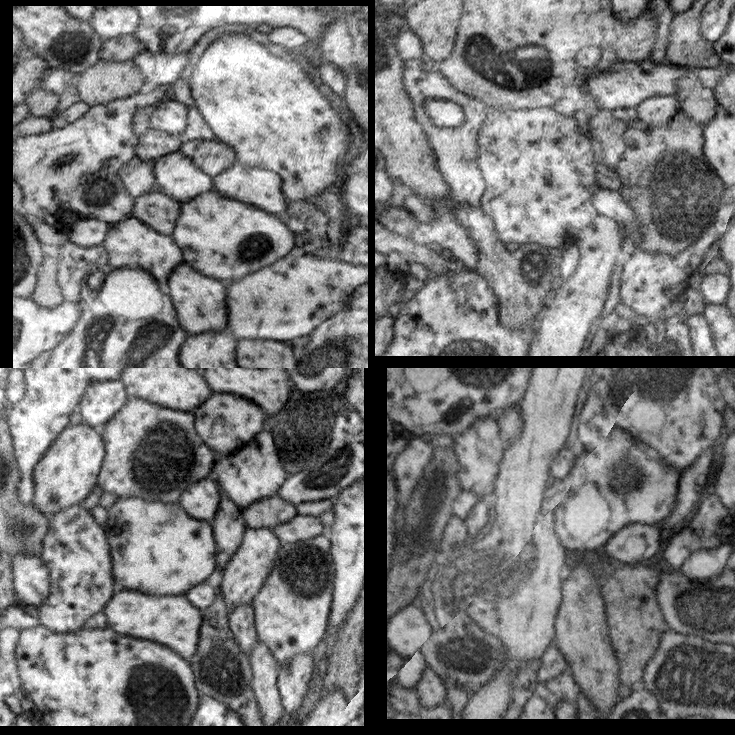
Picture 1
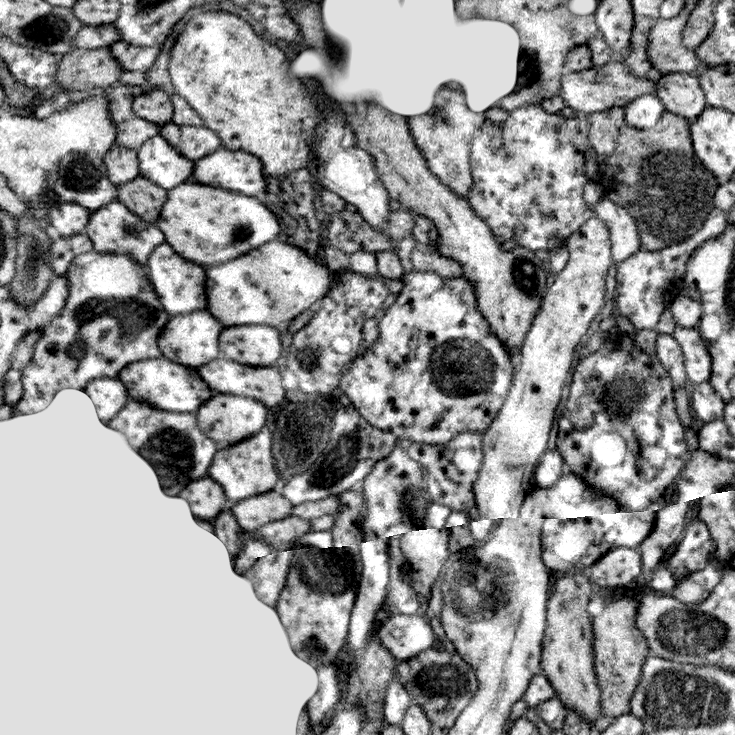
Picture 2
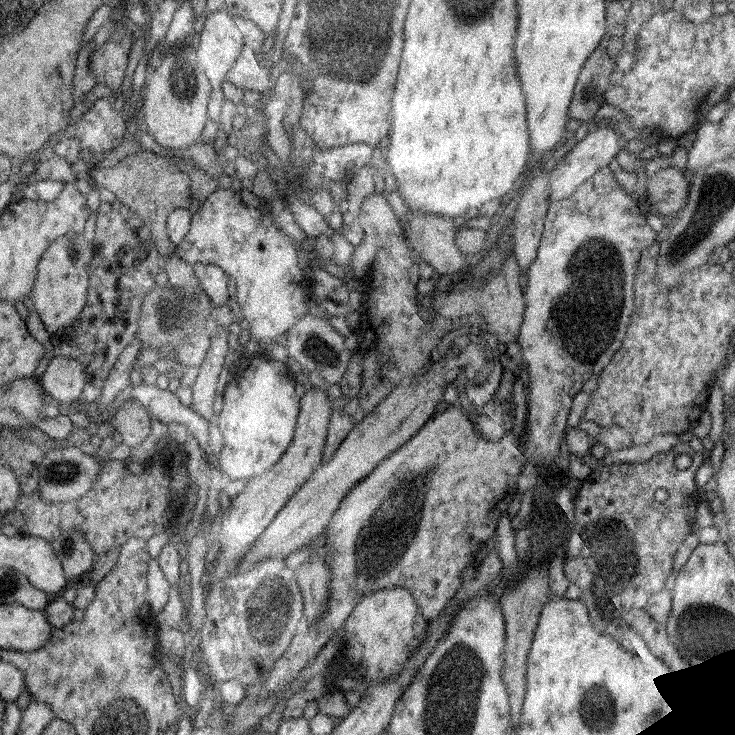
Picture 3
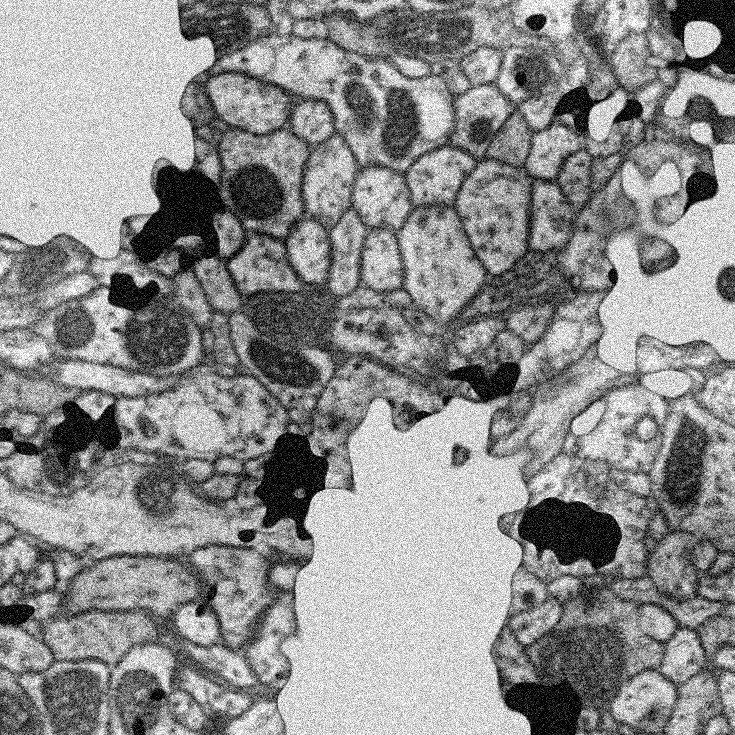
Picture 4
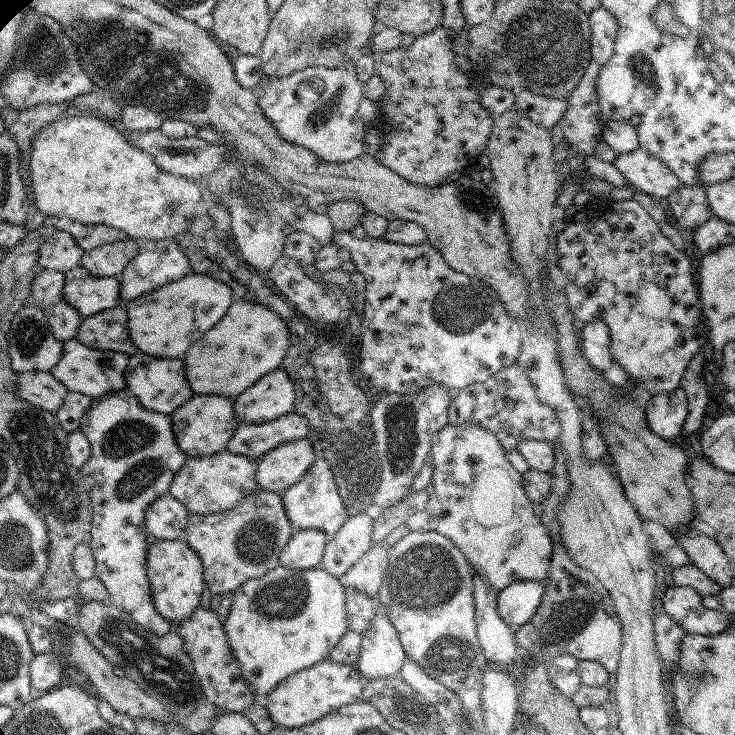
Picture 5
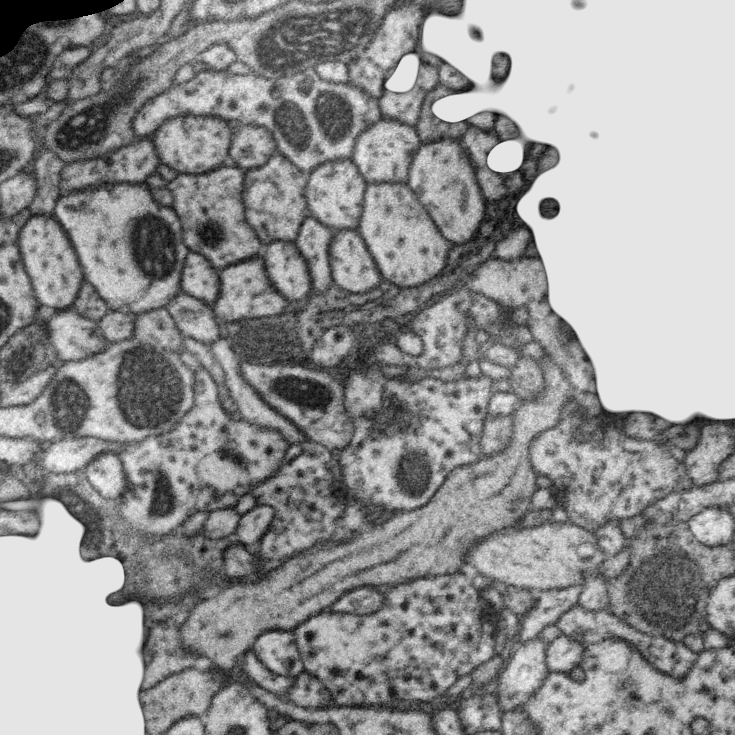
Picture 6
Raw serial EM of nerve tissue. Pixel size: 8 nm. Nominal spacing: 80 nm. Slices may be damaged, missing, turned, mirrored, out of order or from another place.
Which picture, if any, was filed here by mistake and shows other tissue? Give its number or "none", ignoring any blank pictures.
3

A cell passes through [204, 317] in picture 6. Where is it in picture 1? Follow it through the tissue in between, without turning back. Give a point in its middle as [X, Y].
[270, 512]

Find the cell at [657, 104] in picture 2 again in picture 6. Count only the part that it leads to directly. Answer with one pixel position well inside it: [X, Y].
[713, 527]

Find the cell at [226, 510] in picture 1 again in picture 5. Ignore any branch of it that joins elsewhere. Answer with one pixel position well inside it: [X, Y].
[361, 607]

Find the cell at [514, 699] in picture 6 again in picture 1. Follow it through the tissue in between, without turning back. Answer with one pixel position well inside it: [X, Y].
[727, 333]

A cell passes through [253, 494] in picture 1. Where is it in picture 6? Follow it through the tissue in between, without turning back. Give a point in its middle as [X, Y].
[245, 293]

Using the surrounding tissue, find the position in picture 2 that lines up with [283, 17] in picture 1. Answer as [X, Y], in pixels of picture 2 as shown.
[267, 2]

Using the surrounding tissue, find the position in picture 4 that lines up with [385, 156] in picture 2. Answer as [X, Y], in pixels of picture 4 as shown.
[584, 373]

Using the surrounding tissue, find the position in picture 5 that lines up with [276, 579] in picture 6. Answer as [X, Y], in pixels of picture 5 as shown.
[590, 426]

